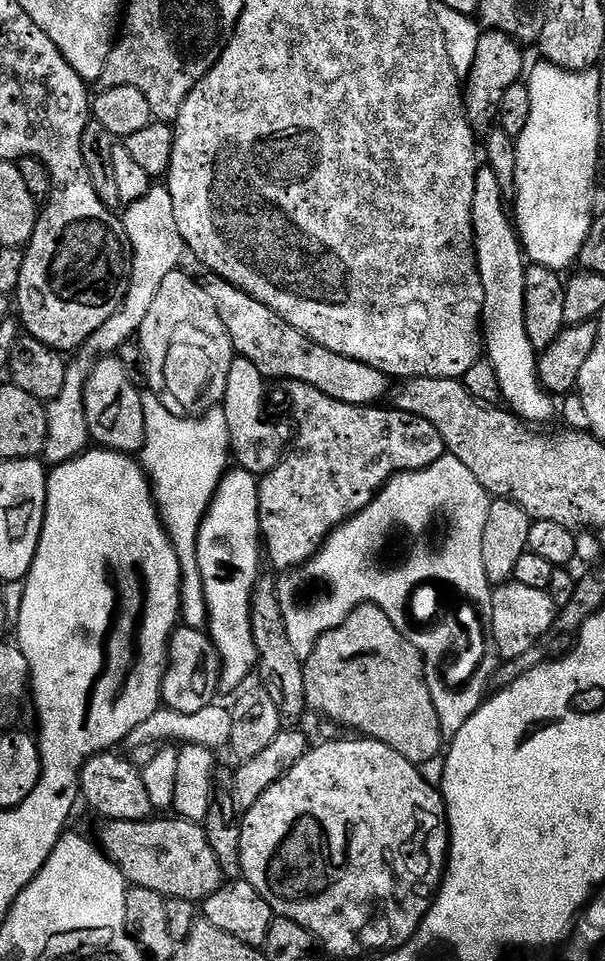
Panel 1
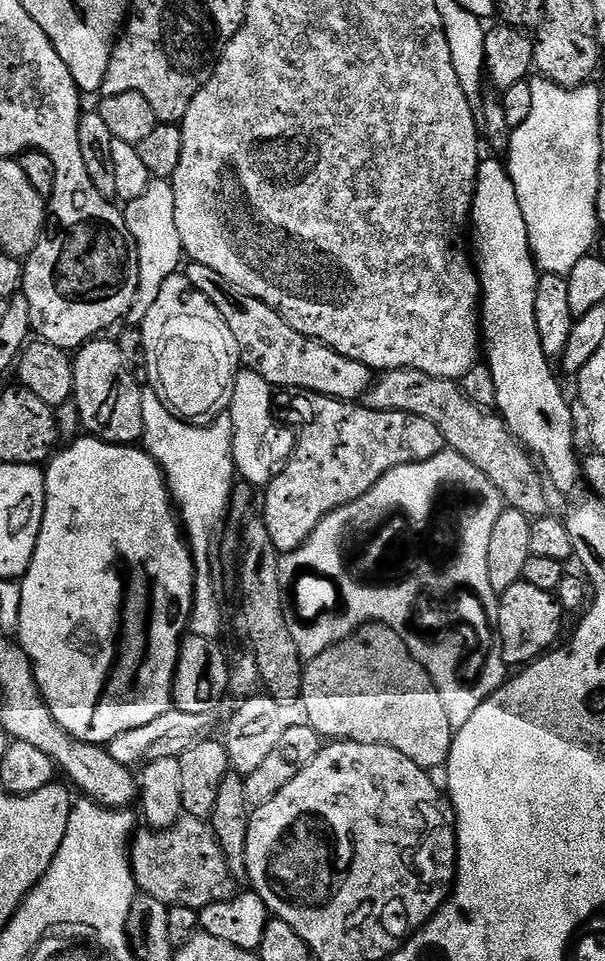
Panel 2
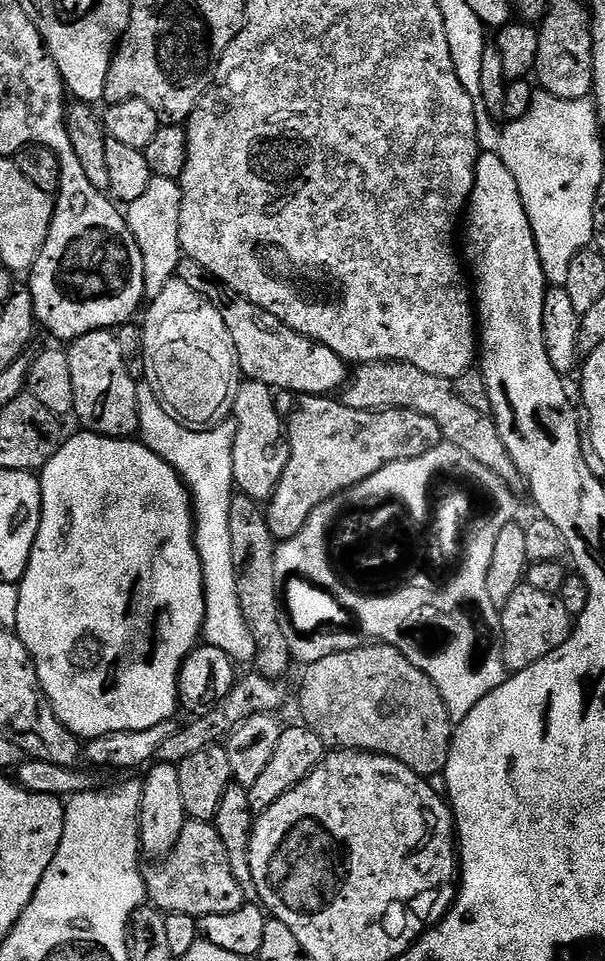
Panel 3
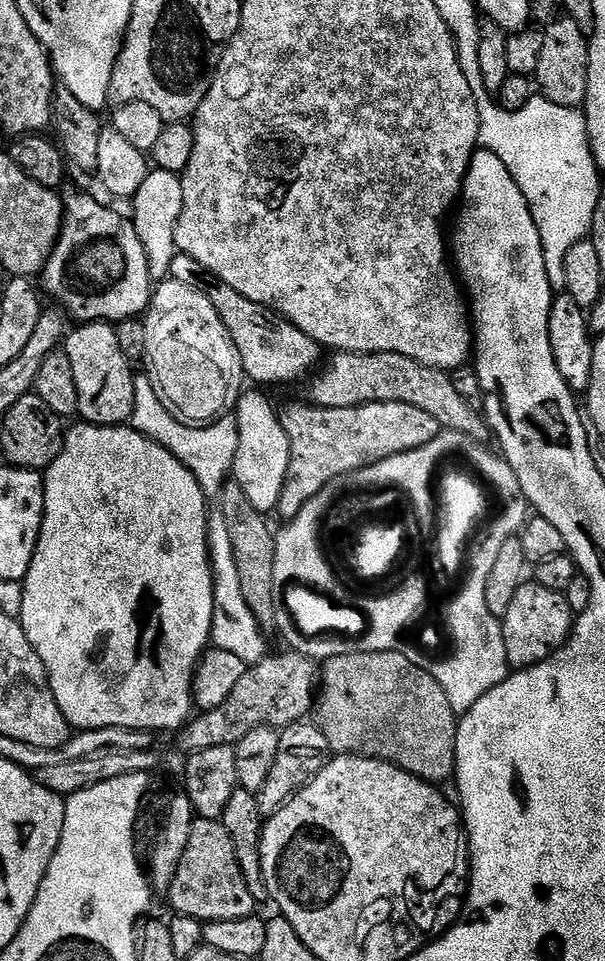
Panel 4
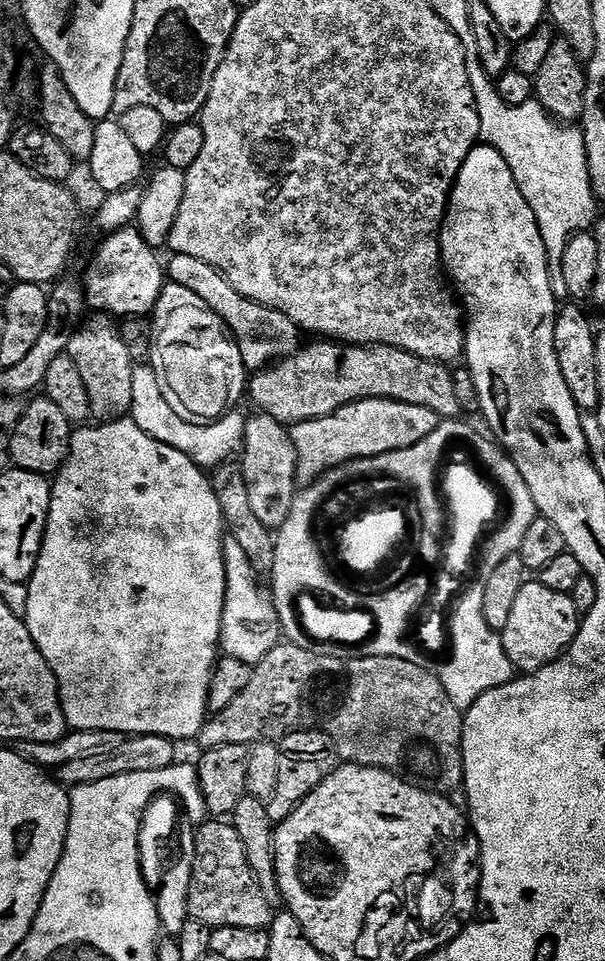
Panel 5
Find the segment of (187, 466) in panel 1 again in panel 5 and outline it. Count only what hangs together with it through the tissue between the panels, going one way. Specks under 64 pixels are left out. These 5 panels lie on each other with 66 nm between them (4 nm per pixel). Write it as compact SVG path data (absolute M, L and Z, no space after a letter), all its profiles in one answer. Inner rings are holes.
M150 366L133 367L130 398L132 399L130 419L146 434L150 434L150 438L166 446L174 446L174 450L182 450L182 454L186 454L186 458L193 460L200 468L213 470L220 464L231 461L244 447L245 413L233 410L210 424L193 424L190 420L178 418L178 414L170 410L166 398L162 398L162 390L158 390L158 378ZM231 538L224 542L225 594L222 606L222 630L220 647L224 656L238 658L253 666L260 664L274 646L281 643L280 619L271 595L260 589L261 577L246 558L246 552Z

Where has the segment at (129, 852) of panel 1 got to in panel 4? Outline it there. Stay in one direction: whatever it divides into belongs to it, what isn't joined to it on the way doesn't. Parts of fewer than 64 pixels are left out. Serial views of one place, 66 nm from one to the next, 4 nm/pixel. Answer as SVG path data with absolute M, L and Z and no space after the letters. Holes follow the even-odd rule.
M197 818L192 823L186 854L182 854L182 862L178 862L178 874L174 878L166 898L172 902L171 911L175 915L189 916L204 924L234 922L236 918L246 918L257 911L258 901L254 898L254 894L250 894L250 886L246 886L246 878L242 878L242 866L238 866L238 854L234 854L234 842L221 821Z

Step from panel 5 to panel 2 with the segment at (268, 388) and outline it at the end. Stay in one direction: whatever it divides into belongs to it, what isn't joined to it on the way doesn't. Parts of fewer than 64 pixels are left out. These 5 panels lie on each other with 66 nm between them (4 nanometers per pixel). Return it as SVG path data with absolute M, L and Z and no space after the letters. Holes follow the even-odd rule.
M399 368L379 373L362 400L375 412L409 412L418 418L426 418L426 422L434 422L434 426L442 430L445 445L462 454L462 458L474 462L474 466L478 466L478 470L498 486L507 507L516 508L530 518L545 515L545 481L538 471L537 461L512 435L504 419L495 411L474 406L457 381L434 378L422 374L422 370Z

